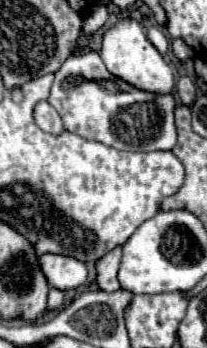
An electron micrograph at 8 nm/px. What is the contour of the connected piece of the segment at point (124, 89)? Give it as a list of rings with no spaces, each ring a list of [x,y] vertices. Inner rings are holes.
[[[93,49],[69,57],[59,67],[51,87],[49,103],[61,115],[67,131],[121,151],[173,149],[177,143],[173,117],[177,107],[175,97],[171,93],[159,95],[137,89],[127,81],[111,75],[105,69],[101,55]]]

